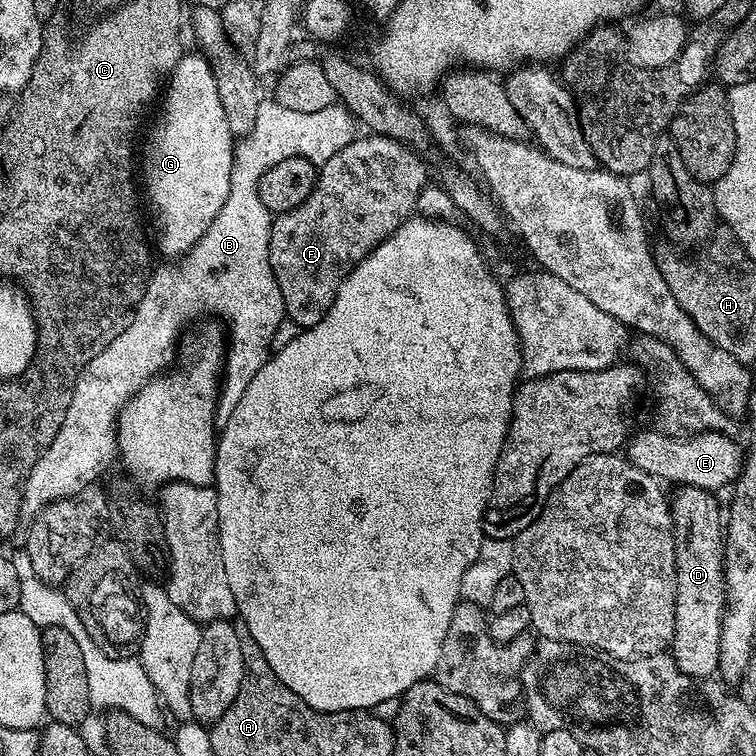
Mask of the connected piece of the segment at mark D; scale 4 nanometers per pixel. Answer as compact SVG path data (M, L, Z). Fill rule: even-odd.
M688 485L677 492L670 502L675 538L675 620L670 655L682 674L699 682L715 677L718 672L721 614L725 604L724 524L713 493Z

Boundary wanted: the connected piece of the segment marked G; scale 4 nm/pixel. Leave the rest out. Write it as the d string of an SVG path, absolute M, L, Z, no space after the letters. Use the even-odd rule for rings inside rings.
M188 53L183 55L168 77L164 90L166 96L158 116L159 123L151 130L144 150L144 178L158 220L160 248L166 255L176 258L196 244L225 204L229 196L230 170L235 152L234 137L218 97L212 65L207 57L200 56Z

